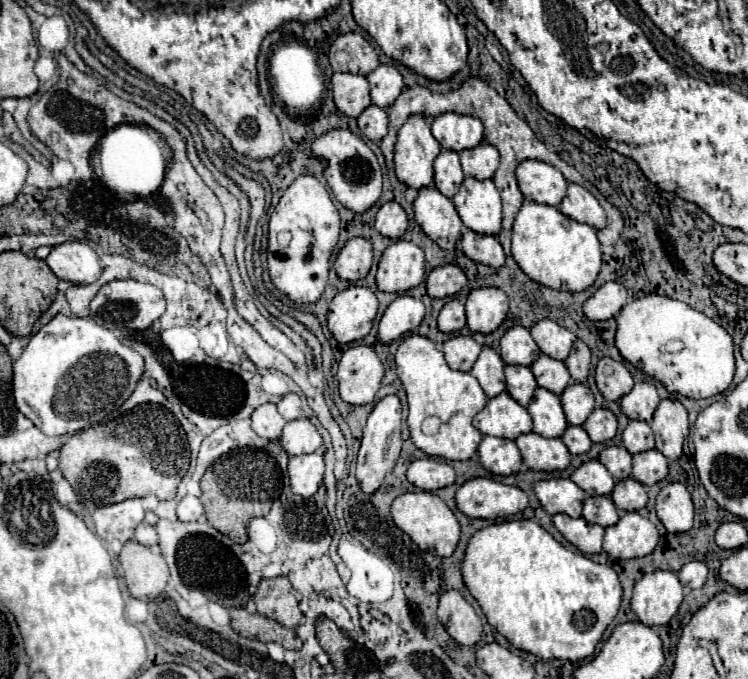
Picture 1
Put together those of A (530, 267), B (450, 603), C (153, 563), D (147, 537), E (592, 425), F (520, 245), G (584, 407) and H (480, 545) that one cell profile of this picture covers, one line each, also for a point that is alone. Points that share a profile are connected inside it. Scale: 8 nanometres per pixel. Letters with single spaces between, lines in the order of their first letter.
A F
B
C
D
E
G
H

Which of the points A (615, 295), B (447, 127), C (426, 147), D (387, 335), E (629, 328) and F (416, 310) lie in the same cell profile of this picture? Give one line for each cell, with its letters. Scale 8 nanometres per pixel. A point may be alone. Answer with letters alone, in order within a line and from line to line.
A
B
C
D F
E

